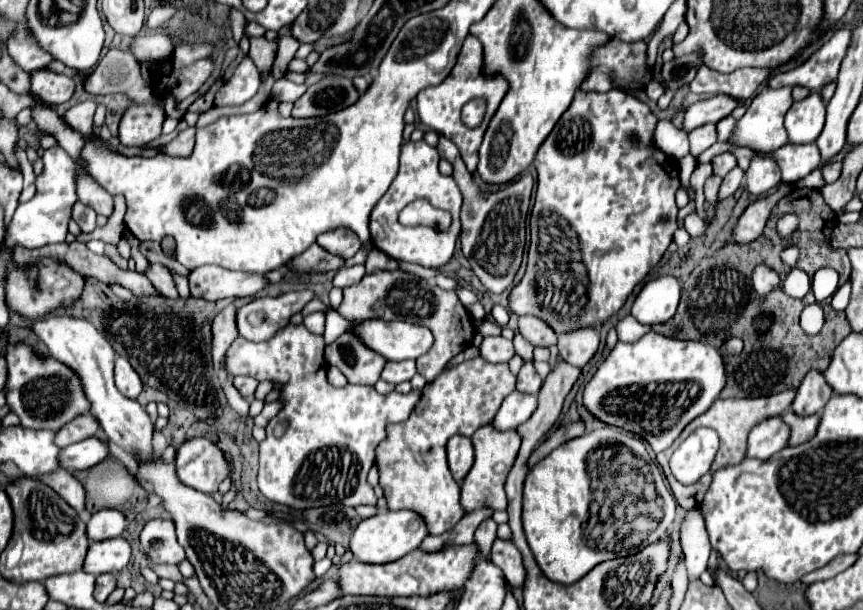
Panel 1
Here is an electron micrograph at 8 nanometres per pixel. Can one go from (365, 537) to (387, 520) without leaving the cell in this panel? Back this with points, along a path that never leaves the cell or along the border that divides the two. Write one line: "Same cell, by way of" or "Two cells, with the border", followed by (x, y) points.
Same cell, by way of (382, 537)

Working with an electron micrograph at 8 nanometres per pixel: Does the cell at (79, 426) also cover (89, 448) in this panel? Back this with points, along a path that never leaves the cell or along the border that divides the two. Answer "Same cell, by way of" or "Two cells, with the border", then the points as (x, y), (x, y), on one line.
Two cells, with the border (60, 449), (98, 434)

